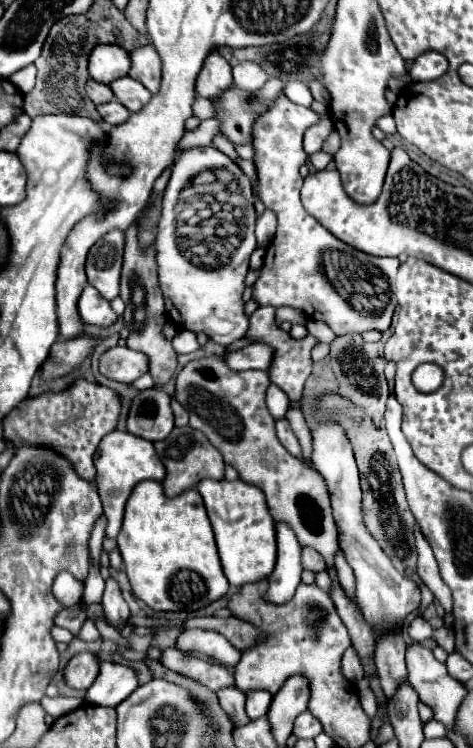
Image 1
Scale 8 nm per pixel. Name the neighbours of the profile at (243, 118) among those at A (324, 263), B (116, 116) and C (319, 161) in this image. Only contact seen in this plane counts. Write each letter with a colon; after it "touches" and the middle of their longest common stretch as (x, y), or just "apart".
A: touches (254, 121)
B: apart
C: apart

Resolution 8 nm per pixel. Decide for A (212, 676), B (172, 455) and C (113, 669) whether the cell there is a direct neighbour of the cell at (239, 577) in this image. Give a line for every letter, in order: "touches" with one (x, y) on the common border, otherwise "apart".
A: apart
B: touches (209, 478)
C: apart

